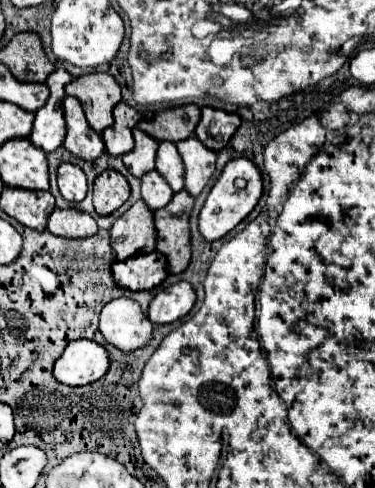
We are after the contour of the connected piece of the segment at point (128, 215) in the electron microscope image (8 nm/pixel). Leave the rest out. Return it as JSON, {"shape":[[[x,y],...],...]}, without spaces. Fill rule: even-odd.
{"shape":[[[143,199],[131,205],[111,227],[111,247],[119,261],[125,261],[137,253],[151,253],[155,249],[155,223],[153,211]],[[119,237],[125,237],[119,241]]]}

